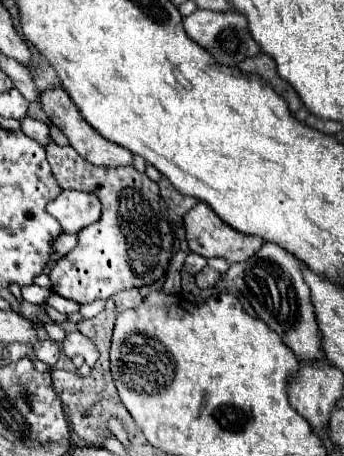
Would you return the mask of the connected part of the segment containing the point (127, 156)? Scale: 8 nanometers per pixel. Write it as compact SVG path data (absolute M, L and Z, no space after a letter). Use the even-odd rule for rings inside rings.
M47 87L41 91L41 97L39 97L39 103L41 103L41 109L47 113L47 117L65 133L65 137L69 139L69 145L83 157L87 159L89 163L93 165L107 165L107 167L119 167L119 165L131 165L133 163L133 153L117 143L111 143L107 141L105 137L101 137L83 117L81 113L77 111L77 107L71 103L69 95L61 89L61 87Z

